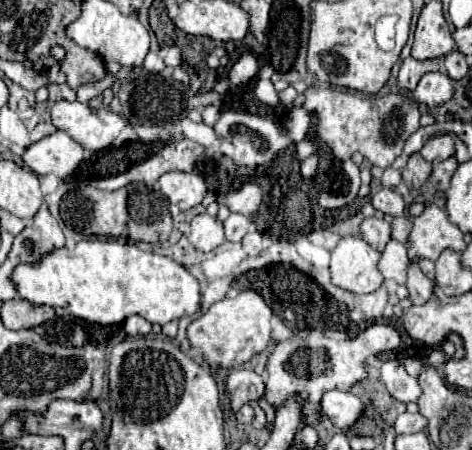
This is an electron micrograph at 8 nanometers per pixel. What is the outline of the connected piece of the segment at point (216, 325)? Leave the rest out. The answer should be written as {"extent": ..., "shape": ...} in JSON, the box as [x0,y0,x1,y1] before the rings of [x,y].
{"extent":[187,289,273,367],"shape":[[[245,289],[237,297],[225,297],[213,303],[207,313],[193,319],[187,327],[187,339],[193,347],[199,347],[203,351],[209,363],[219,363],[223,367],[245,363],[269,345],[271,315],[273,311],[261,295],[255,289]]]}

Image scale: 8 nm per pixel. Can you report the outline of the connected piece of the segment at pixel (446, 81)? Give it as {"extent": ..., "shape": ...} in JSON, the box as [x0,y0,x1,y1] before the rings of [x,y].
{"extent":[413,71,453,107],"shape":[[[441,71],[425,73],[413,95],[419,103],[425,103],[429,107],[441,105],[453,97],[453,79],[449,79],[449,75]]]}

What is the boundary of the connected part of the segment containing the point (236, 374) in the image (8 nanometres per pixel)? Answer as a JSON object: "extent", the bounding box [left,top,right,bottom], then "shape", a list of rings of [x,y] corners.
{"extent":[227,369,265,409],"shape":[[[233,369],[227,377],[227,393],[231,401],[231,409],[239,409],[249,401],[257,401],[265,393],[263,379],[249,369]]]}

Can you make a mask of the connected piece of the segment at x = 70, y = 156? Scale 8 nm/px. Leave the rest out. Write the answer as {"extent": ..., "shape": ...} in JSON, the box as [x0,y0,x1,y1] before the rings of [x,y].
{"extent":[23,131,83,179],"shape":[[[55,131],[53,135],[29,145],[23,153],[23,161],[39,175],[53,173],[59,179],[65,179],[83,161],[83,147],[65,131]]]}

